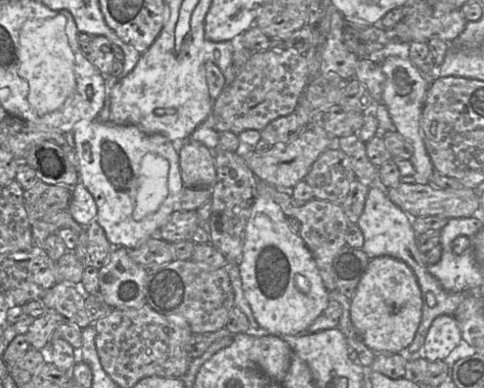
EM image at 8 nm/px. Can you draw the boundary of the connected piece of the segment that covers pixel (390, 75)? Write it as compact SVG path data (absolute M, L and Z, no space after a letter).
M407 42L365 43L364 54L381 63L384 74L381 102L388 110L395 131L401 134L412 146L413 152L409 160L414 168L414 181L418 184L429 184L434 168L421 134L421 113L430 82L410 61L409 43Z

